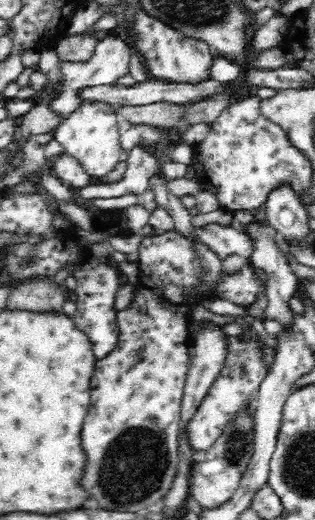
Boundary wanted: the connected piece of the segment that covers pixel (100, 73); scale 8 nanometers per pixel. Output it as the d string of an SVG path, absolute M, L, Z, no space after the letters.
M104 35L95 46L94 54L88 62L70 62L62 59L59 66L61 70L61 82L58 91L43 92L38 97L33 97L31 101L35 104L49 104L49 107L56 112L68 114L74 112L81 105L80 97L76 95L78 94L78 90L90 86L113 84L117 78L129 74L128 63L132 52L132 45L128 45L122 38Z

